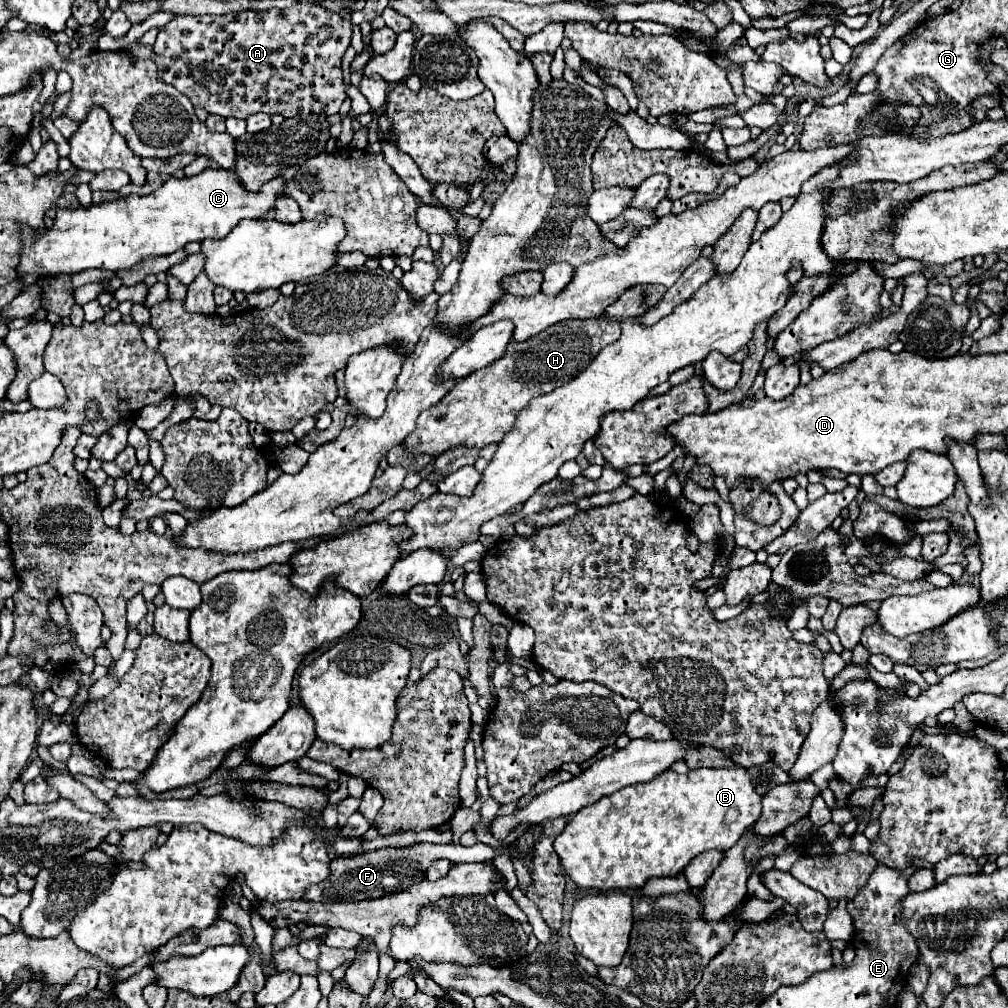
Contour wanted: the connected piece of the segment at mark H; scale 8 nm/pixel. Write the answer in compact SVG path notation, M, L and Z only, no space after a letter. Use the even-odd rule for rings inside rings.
M603 316L597 320L565 320L549 326L549 330L543 330L537 338L509 342L505 356L493 362L489 370L481 370L481 374L473 374L473 378L463 378L437 406L427 408L417 418L417 428L405 438L403 446L409 448L407 452L411 456L435 456L457 446L483 448L499 442L499 438L513 428L517 410L543 392L543 382L569 382L589 366L601 348L613 344L619 334L617 320Z

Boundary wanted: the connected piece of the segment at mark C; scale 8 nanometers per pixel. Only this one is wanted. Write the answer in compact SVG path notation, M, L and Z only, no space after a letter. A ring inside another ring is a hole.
M205 170L191 178L169 178L157 192L149 196L127 194L117 200L93 204L77 210L61 208L53 226L41 236L29 226L21 228L21 254L17 276L57 276L77 274L89 268L125 270L147 256L173 254L189 242L205 238L225 238L243 218L261 218L273 208L273 200L281 196L281 178L263 184L259 194L247 192L231 170Z

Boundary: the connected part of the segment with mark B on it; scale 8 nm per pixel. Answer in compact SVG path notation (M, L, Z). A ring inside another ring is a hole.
M697 768L689 774L665 770L651 782L625 786L571 816L565 830L555 838L555 852L569 878L581 888L615 892L643 888L649 878L677 876L697 854L707 850L729 850L745 828L761 816L761 796L755 792L745 768Z

